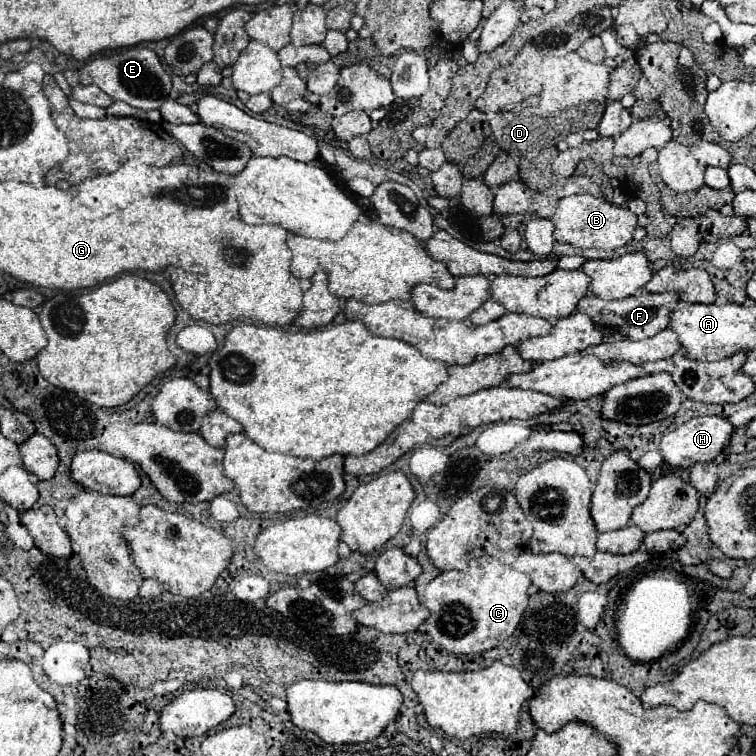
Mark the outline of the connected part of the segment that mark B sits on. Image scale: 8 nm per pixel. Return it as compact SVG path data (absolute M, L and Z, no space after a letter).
M574 194L562 198L558 202L556 214L552 216L552 222L556 226L554 230L556 242L568 242L578 248L602 248L602 250L614 250L626 244L628 240L632 240L634 230L638 226L636 214L630 212L626 206L616 206L592 194Z

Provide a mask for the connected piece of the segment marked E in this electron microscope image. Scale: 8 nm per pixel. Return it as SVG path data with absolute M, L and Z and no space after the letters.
M132 46L132 48L118 48L112 54L96 56L92 62L88 62L80 70L82 84L96 84L100 90L104 90L114 100L122 100L134 108L140 110L154 110L160 108L162 100L170 94L172 78L164 70L164 66L158 62L158 56L146 48L146 46Z

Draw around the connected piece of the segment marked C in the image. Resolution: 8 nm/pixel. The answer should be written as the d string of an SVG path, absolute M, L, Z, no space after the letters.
M480 556L468 562L468 570L440 572L424 592L422 606L430 610L430 622L426 618L424 630L430 638L456 654L476 654L498 646L508 640L520 624L522 614L528 608L528 588L532 580L494 556Z

